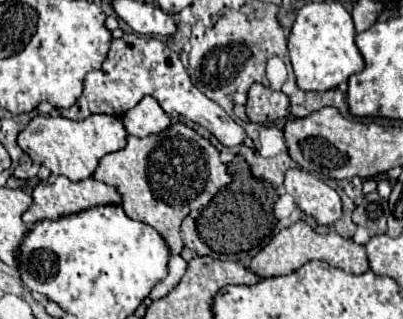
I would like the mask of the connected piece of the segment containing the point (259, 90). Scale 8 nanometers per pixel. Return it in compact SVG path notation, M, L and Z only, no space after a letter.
M252 84L246 102L246 114L250 122L274 122L286 118L290 112L290 100L284 92L276 92L262 84Z

